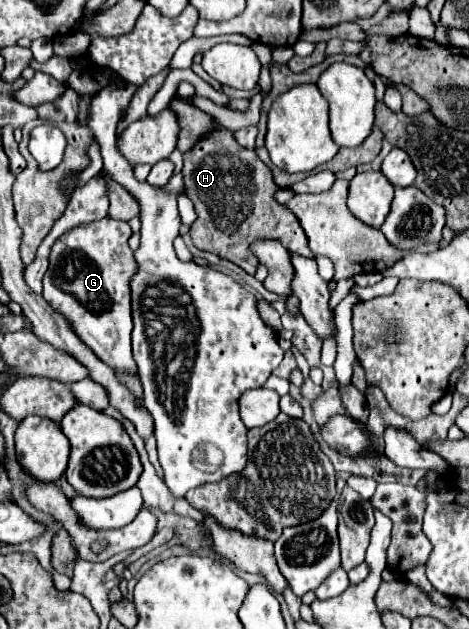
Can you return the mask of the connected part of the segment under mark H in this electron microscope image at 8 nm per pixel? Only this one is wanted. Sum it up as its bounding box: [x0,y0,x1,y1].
[183,125,313,275]

